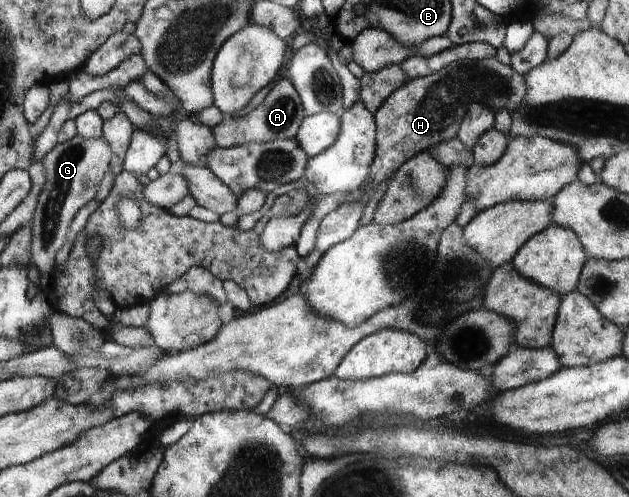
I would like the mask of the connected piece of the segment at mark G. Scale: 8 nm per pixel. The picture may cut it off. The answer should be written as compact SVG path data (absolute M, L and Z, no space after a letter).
M77 134L62 143L57 143L45 156L46 183L41 191L32 218L31 256L29 266L37 268L40 274L49 274L56 266L55 253L63 246L70 224L75 215L95 199L95 194L112 157L109 144L101 136L86 139Z

